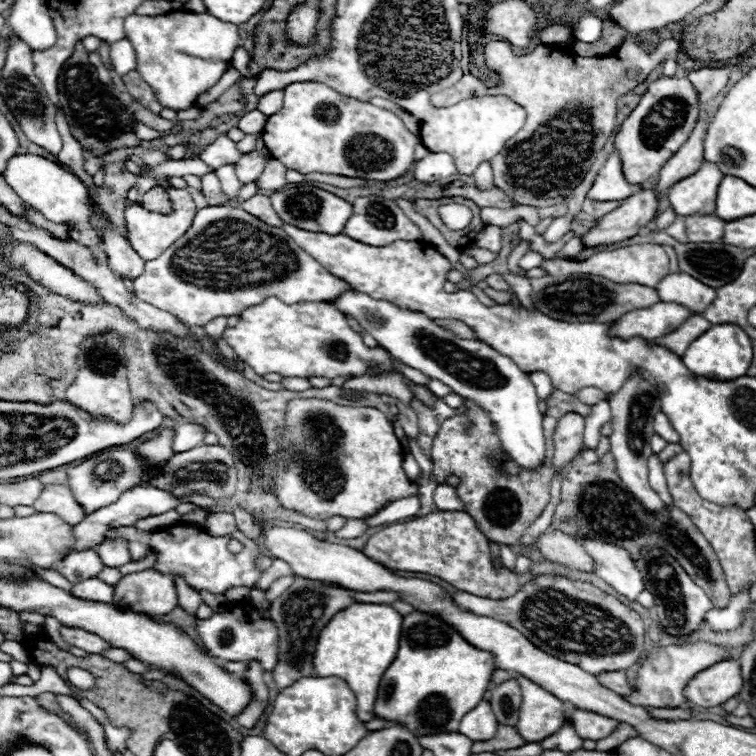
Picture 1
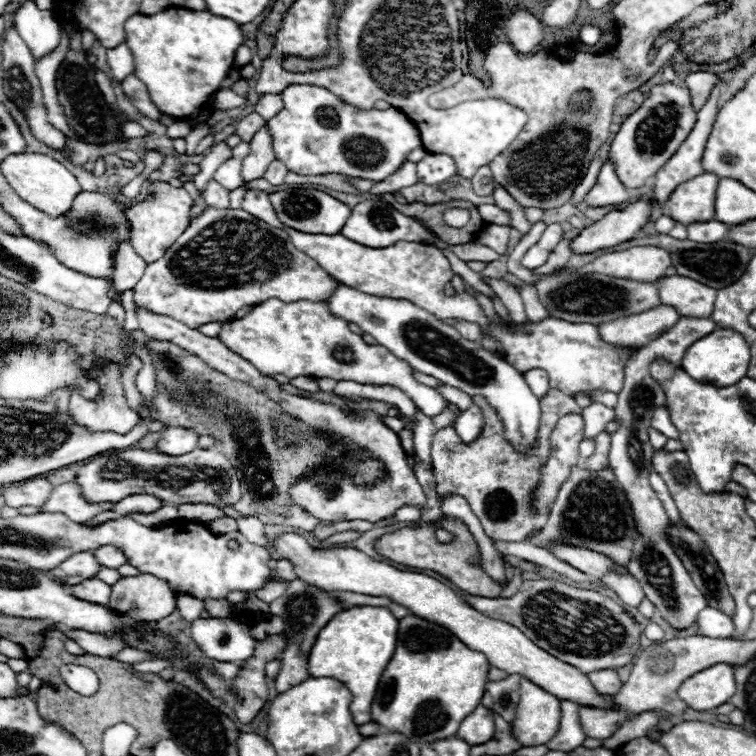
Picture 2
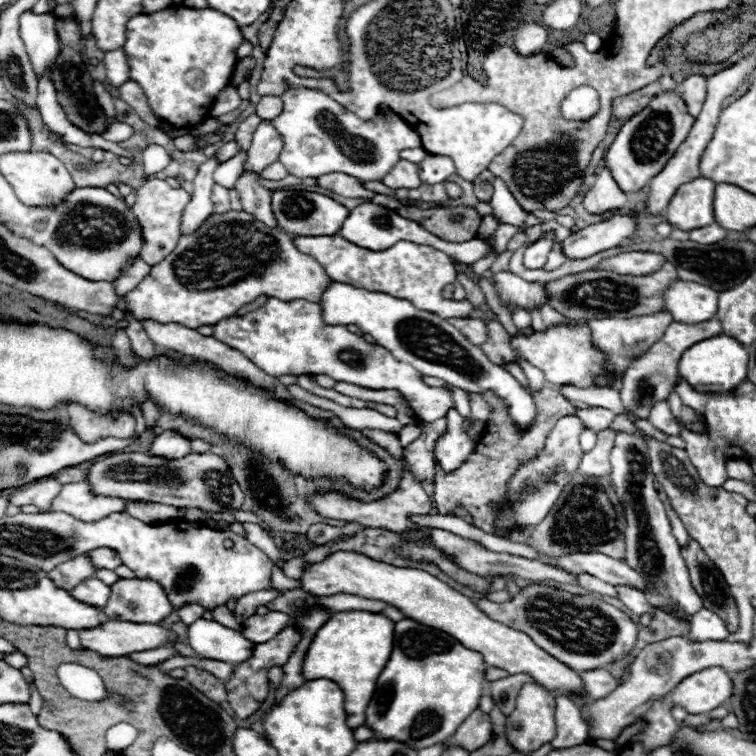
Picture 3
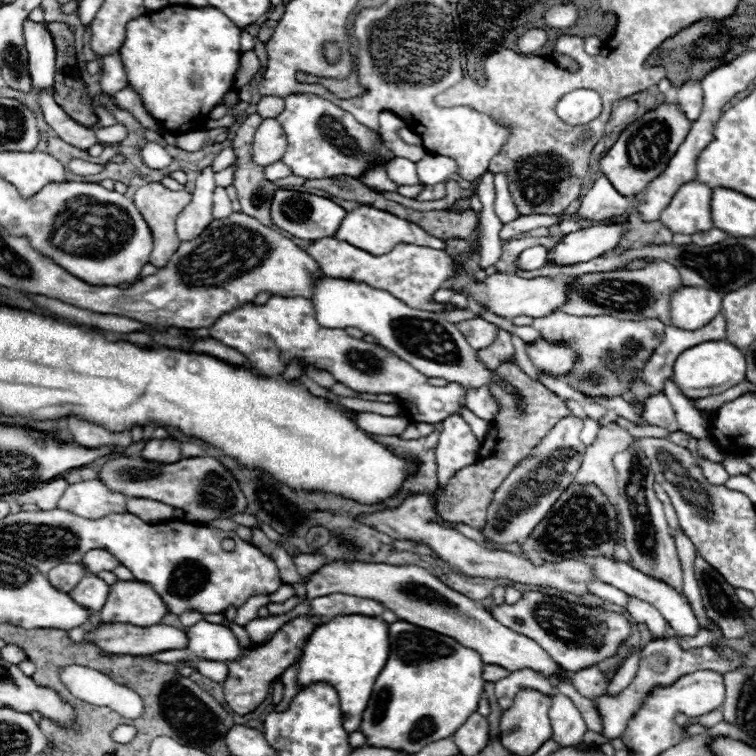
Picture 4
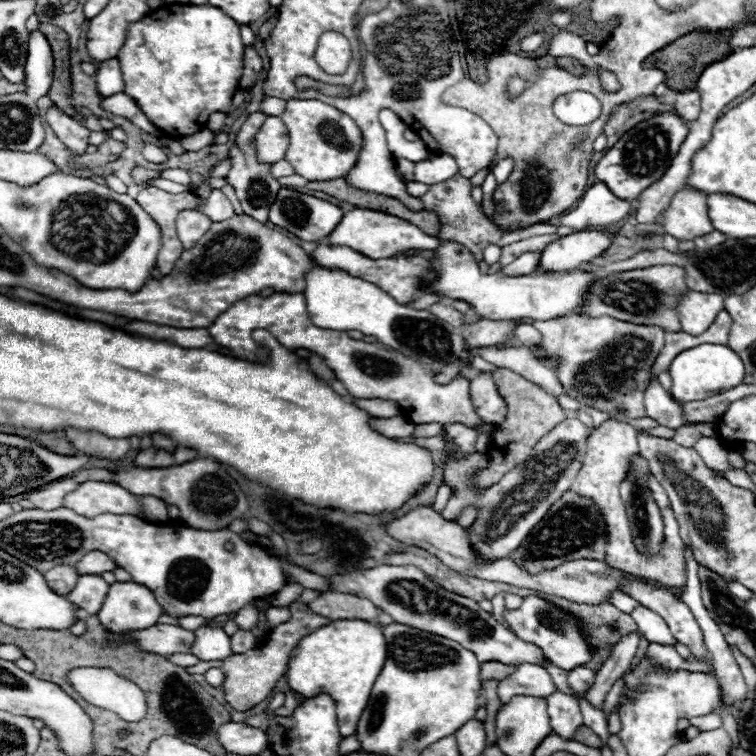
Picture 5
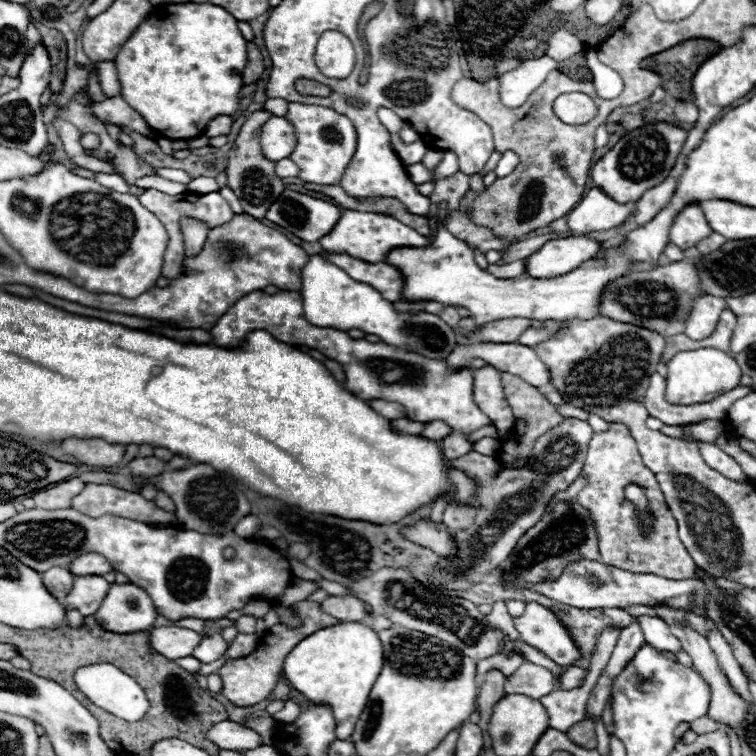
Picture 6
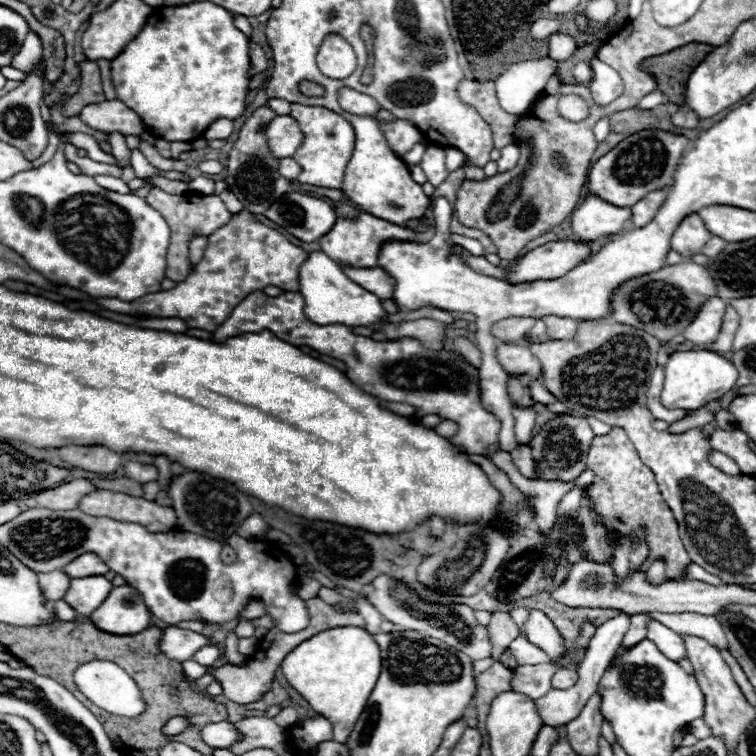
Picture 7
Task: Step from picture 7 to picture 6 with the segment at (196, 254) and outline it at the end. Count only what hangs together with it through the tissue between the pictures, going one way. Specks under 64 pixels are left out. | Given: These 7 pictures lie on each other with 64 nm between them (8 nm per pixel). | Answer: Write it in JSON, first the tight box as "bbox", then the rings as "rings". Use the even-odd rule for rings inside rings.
{"bbox":[182,218,210,256],"rings":[[[196,218],[182,220],[182,238],[184,238],[186,256],[194,256],[202,250],[202,244],[206,240],[208,230],[210,230],[208,224],[204,224],[202,220],[196,220]]]}

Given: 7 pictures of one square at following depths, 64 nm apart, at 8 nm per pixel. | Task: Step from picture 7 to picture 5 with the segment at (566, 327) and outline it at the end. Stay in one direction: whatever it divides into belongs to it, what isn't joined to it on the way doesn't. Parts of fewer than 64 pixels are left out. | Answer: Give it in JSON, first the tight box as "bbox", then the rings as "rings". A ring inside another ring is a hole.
{"bbox":[514,324,542,346],"rings":[[[522,324],[522,326],[516,326],[516,332],[514,336],[524,344],[524,346],[538,346],[540,340],[542,340],[542,334],[532,326],[532,324]]]}

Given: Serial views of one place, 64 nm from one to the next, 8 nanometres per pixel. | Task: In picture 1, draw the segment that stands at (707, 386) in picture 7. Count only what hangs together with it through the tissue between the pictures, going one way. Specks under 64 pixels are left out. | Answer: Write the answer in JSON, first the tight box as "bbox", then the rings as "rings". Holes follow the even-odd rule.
{"bbox":[682,324,752,380],"rings":[[[718,324],[718,326],[712,326],[702,336],[698,336],[698,340],[694,340],[688,346],[682,360],[688,366],[688,370],[694,372],[696,376],[708,376],[716,380],[734,380],[748,372],[748,366],[752,360],[752,340],[736,324]]]}

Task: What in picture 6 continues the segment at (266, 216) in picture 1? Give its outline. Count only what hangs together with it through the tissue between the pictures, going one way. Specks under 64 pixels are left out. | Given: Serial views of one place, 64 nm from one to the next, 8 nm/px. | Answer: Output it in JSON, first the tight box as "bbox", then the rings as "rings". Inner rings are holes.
{"bbox":[226,110,286,218],"rings":[[[258,110],[252,112],[248,116],[248,120],[244,122],[234,148],[228,152],[228,166],[226,166],[226,174],[228,174],[228,186],[234,190],[234,194],[240,198],[240,204],[244,208],[246,214],[254,216],[254,218],[264,218],[268,208],[278,200],[278,196],[282,194],[282,190],[286,188],[284,182],[276,176],[274,172],[274,162],[266,160],[262,156],[262,148],[260,148],[260,128],[262,124],[270,118],[272,114],[266,110]]]}

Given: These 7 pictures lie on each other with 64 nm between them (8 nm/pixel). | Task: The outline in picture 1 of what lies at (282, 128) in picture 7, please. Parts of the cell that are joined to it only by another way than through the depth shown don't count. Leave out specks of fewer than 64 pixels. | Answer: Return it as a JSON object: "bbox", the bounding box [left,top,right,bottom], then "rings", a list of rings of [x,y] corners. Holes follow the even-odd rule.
{"bbox":[236,136,268,184],"rings":[[[260,136],[256,148],[254,148],[250,154],[242,156],[242,158],[236,162],[236,176],[238,176],[238,180],[240,180],[242,184],[250,184],[250,182],[256,182],[256,180],[258,180],[258,176],[262,174],[266,162],[268,162],[268,158],[264,158],[266,154],[268,154],[268,150],[266,150],[264,140],[262,140],[262,136]]]}

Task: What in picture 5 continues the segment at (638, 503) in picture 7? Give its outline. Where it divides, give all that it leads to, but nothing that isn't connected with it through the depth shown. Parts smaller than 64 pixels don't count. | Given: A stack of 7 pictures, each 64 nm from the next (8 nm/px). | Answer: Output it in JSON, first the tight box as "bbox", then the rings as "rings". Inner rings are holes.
{"bbox":[574,420,686,586],"rings":[[[606,420],[600,428],[596,428],[592,432],[592,436],[588,438],[588,450],[586,456],[582,460],[582,468],[574,480],[574,488],[588,498],[594,498],[596,504],[602,508],[606,524],[608,524],[608,554],[604,558],[606,564],[612,564],[614,568],[626,570],[630,574],[636,576],[652,576],[652,580],[664,580],[664,584],[680,584],[684,586],[686,576],[684,576],[684,554],[682,554],[682,538],[680,528],[678,528],[678,520],[670,508],[670,500],[664,492],[664,488],[654,480],[654,476],[650,476],[650,490],[652,496],[656,500],[656,504],[660,506],[662,518],[664,518],[664,534],[666,534],[666,544],[662,550],[662,556],[658,558],[646,558],[642,554],[638,554],[638,550],[632,544],[632,532],[628,528],[628,518],[626,518],[626,510],[620,502],[620,482],[626,476],[626,466],[628,466],[628,458],[632,454],[638,452],[638,444],[636,444],[636,428],[632,428],[630,424],[624,422],[616,422],[616,420]]]}

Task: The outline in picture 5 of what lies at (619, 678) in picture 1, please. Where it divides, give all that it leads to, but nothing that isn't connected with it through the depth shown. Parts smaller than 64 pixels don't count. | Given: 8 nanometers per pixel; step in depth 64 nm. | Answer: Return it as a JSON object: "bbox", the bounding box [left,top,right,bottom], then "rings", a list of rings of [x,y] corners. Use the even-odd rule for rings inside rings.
{"bbox":[568,666,596,694],"rings":[[[584,666],[574,668],[574,670],[568,672],[568,684],[570,684],[570,686],[574,688],[574,692],[578,692],[578,694],[586,694],[586,692],[592,688],[592,684],[596,682],[594,678],[596,678],[596,672],[590,670],[590,668],[584,668]]]}

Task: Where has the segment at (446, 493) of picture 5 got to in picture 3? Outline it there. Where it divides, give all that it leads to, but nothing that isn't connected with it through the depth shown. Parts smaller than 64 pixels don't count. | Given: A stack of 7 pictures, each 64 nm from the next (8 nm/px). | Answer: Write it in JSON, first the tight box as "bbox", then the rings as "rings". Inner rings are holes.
{"bbox":[436,408,476,472],"rings":[[[450,408],[446,416],[448,416],[448,430],[444,432],[440,442],[436,444],[436,456],[440,458],[444,470],[450,472],[466,460],[466,456],[472,452],[476,442],[472,442],[464,436],[462,416],[454,408]]]}

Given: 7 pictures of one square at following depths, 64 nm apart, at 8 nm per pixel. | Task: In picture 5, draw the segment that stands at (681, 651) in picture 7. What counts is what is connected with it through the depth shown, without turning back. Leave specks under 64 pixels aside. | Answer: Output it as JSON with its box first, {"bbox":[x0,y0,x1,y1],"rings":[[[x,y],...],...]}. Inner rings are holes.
{"bbox":[632,606,676,644],"rings":[[[636,606],[632,612],[634,622],[638,624],[640,632],[650,640],[650,642],[658,642],[658,644],[676,644],[674,636],[670,634],[668,624],[650,608],[646,606]]]}

